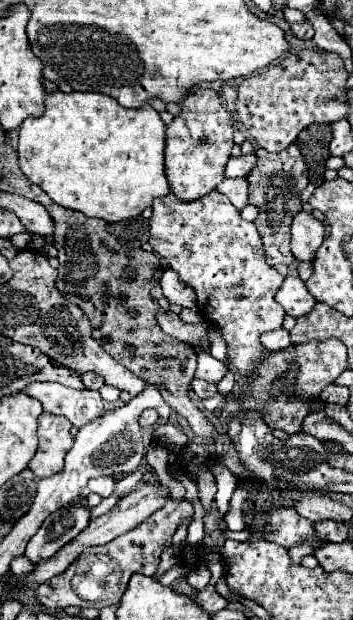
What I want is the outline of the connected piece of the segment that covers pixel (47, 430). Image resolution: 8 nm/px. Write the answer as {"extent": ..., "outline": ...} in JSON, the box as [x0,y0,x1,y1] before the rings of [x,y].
{"extent":[28,412,74,478],"outline":[[[42,412],[38,418],[38,450],[30,460],[28,468],[38,476],[46,478],[62,472],[64,456],[72,448],[74,438],[70,434],[70,420],[50,412]]]}

